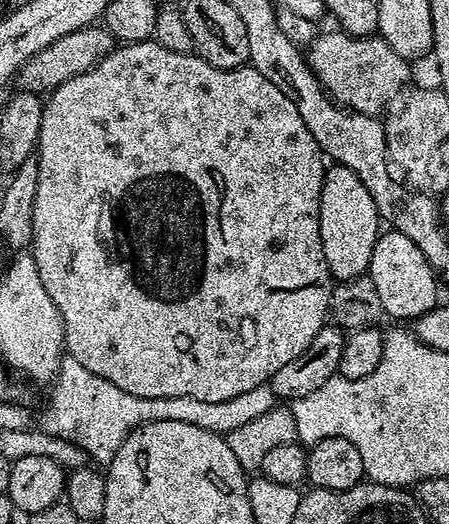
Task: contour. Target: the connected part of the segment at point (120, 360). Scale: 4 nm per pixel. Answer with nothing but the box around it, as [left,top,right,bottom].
[29,39,333,402]

